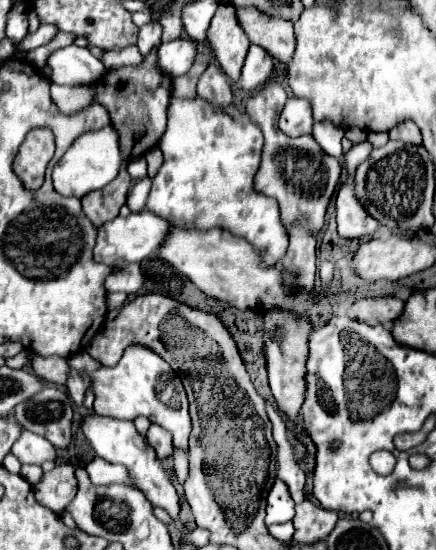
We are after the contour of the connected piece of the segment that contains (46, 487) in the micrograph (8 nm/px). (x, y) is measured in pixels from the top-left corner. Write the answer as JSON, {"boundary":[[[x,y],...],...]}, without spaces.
{"boundary":[[[70,462],[56,464],[54,470],[44,472],[42,480],[34,486],[36,500],[44,504],[46,508],[54,510],[56,514],[62,514],[66,506],[72,502],[76,496],[76,476],[74,476],[76,466]]]}

